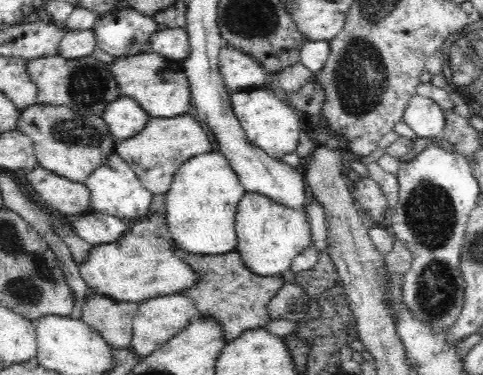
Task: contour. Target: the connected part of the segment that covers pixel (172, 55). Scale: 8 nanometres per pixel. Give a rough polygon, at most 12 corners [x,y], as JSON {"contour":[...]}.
{"contour":[[159,28],[149,38],[151,51],[185,60],[191,52],[187,31]]}

